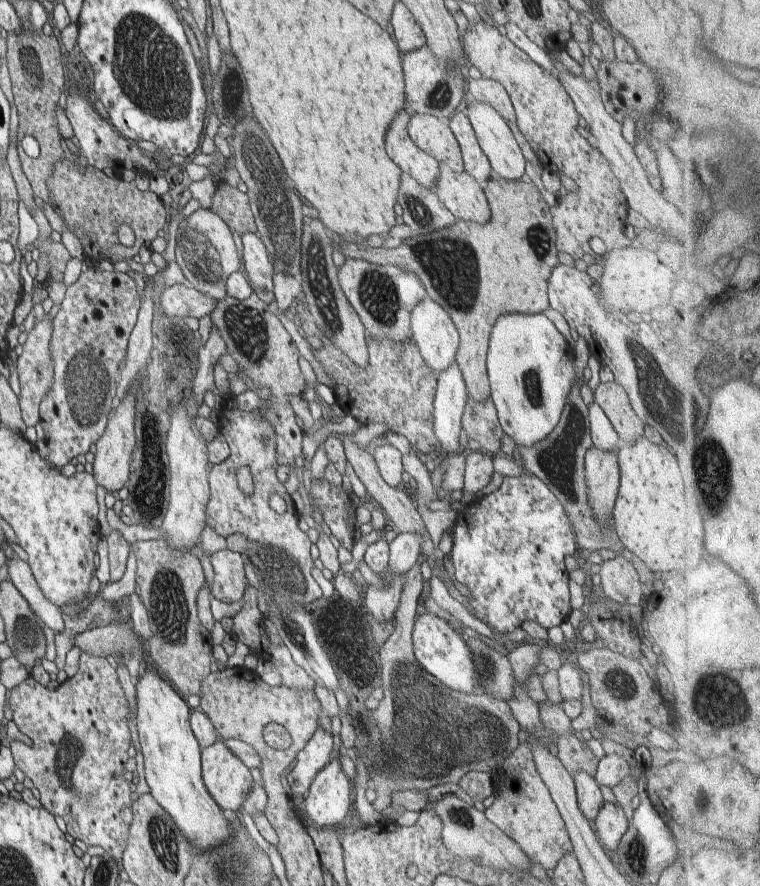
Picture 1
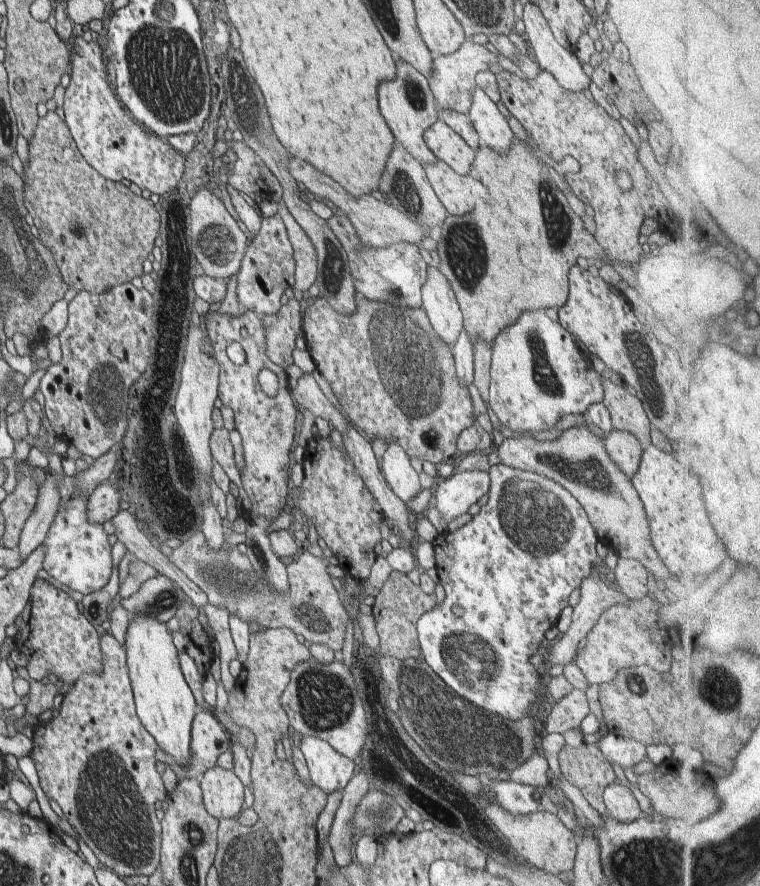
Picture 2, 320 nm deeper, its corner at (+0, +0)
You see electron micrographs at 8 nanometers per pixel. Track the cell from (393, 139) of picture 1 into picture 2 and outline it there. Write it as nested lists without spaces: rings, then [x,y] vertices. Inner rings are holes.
[[[396,58],[395,65],[396,76],[380,84],[378,88],[380,112],[388,123],[396,142],[400,143],[415,159],[422,164],[436,162],[436,155],[428,148],[423,137],[424,131],[440,118],[428,78],[400,58]]]

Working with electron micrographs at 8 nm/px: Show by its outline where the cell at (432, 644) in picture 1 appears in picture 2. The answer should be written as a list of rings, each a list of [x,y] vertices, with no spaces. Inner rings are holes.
[[[502,464],[491,466],[488,473],[491,478],[491,485],[489,486],[489,500],[486,502],[486,506],[480,508],[480,512],[474,515],[467,525],[458,528],[455,532],[436,534],[431,540],[435,550],[440,584],[442,584],[446,595],[443,603],[425,612],[417,620],[417,639],[421,646],[421,656],[428,663],[428,666],[458,696],[495,715],[517,721],[528,716],[536,698],[541,695],[538,690],[540,688],[540,672],[529,663],[529,660],[532,660],[533,654],[543,652],[541,642],[545,638],[544,634],[549,628],[555,626],[562,610],[568,606],[570,594],[580,587],[581,582],[591,573],[592,566],[598,557],[596,545],[599,539],[582,505],[571,495],[569,490],[552,479],[532,471],[515,469]],[[452,608],[460,608],[460,612],[464,612],[464,616],[460,616],[460,620],[456,620],[456,616],[452,614]]]

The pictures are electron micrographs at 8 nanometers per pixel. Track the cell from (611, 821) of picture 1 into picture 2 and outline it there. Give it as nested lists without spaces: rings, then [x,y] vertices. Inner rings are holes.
[[[612,783],[603,792],[603,801],[609,816],[629,823],[643,815],[632,790],[625,785]]]

